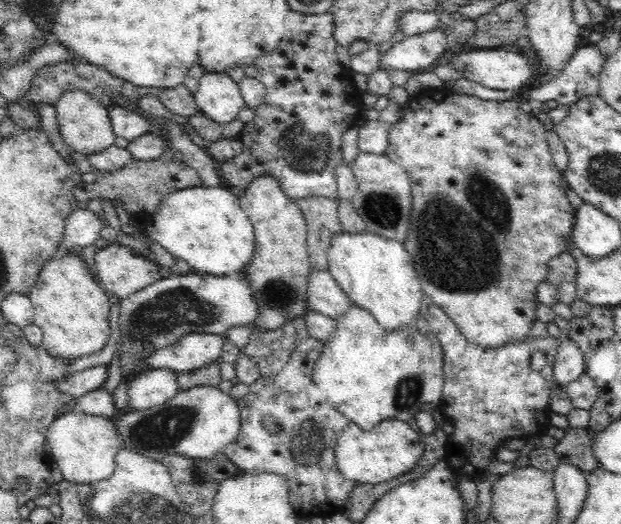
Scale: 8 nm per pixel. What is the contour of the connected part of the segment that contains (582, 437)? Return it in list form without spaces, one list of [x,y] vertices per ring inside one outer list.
[[[589,428],[568,429],[565,436],[553,447],[560,462],[571,462],[585,473],[600,468],[592,452],[593,433]]]

